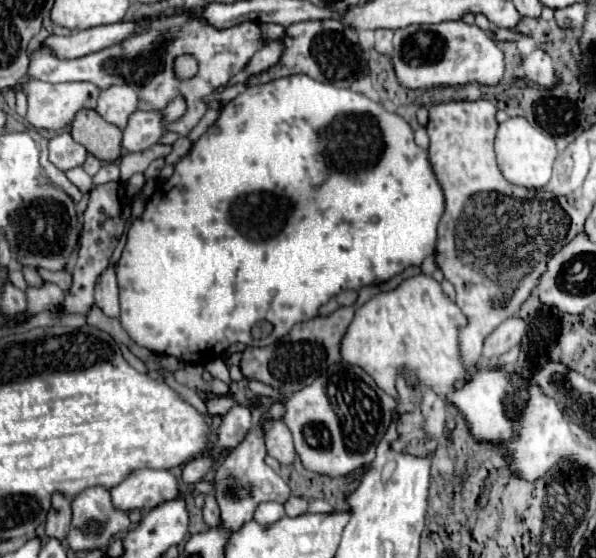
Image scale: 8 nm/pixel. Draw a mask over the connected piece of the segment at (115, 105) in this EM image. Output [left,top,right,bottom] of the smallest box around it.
[97,86,139,130]

